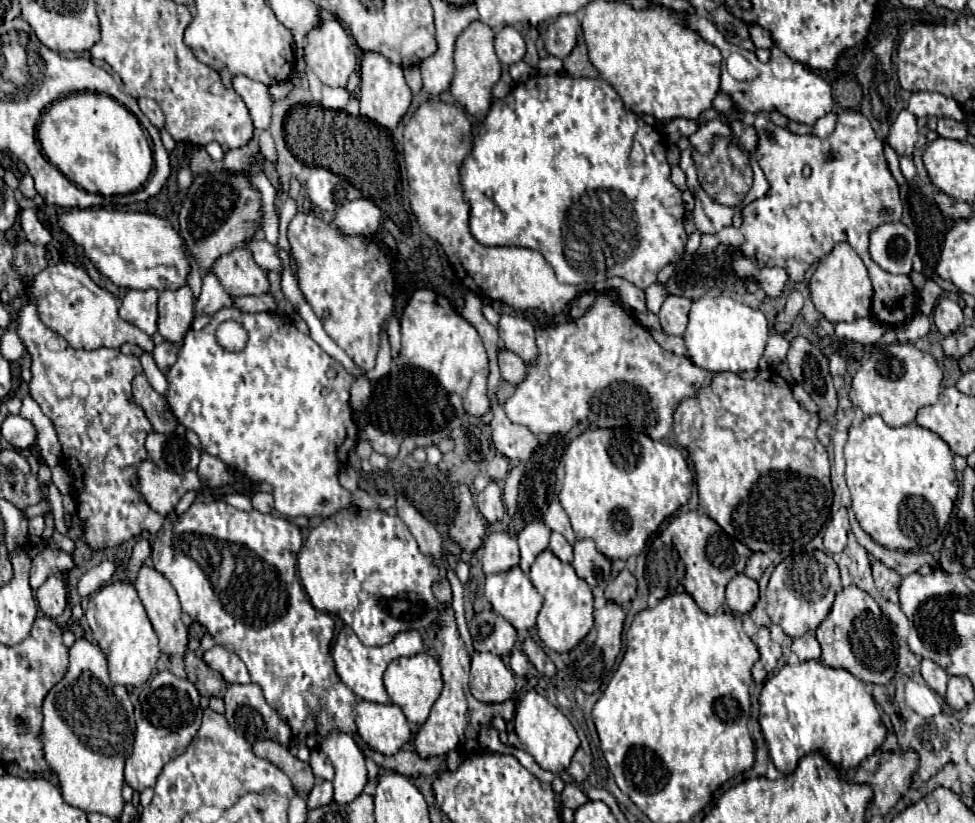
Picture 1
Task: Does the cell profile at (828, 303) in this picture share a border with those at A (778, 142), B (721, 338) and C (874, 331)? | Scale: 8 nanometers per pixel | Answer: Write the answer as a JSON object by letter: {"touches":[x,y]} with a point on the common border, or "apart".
{"A":{"touches":[863,264]},"B":"apart","C":{"touches":[852,320]}}

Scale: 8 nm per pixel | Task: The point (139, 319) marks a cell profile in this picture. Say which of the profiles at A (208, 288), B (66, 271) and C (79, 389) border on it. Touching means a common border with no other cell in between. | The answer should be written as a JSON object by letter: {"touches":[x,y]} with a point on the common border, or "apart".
{"A":"apart","B":{"touches":[130,322]},"C":"apart"}

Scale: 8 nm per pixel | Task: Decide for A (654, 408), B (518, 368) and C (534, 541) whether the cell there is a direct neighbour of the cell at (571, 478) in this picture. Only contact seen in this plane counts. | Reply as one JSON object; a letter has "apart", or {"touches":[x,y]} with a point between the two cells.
{"A":{"touches":[629,429]},"B":"apart","C":"apart"}

